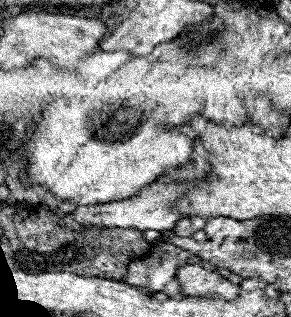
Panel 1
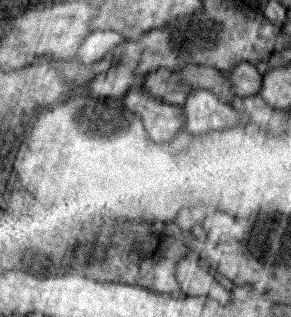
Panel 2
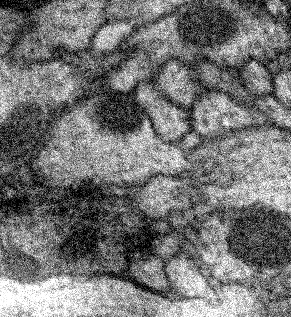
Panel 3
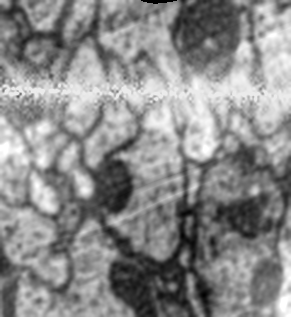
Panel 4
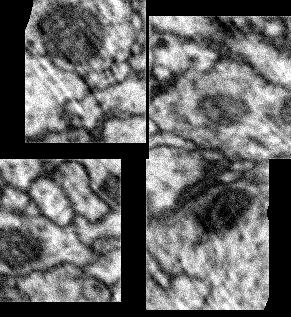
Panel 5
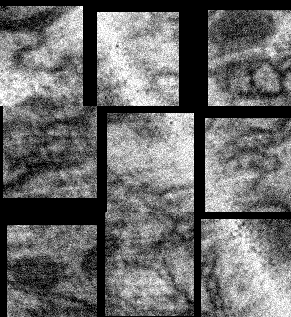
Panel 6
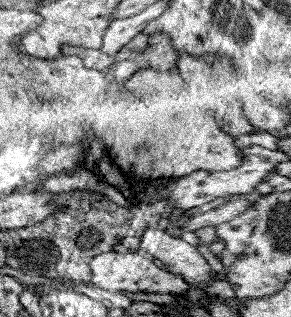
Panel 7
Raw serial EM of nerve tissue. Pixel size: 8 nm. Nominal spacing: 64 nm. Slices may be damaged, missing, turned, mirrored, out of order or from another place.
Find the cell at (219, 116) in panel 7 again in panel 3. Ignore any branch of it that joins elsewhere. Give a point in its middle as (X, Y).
(192, 141)

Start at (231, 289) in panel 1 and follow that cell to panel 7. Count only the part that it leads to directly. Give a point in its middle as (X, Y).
(181, 257)

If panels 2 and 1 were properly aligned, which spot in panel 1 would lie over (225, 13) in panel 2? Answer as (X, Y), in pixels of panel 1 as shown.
(238, 14)

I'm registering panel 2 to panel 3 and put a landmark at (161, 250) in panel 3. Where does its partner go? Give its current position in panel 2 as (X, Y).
(171, 252)

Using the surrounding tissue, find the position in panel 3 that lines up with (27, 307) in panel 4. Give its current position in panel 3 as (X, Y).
(0, 18)

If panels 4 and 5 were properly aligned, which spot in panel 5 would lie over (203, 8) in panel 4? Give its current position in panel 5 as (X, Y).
(50, 31)

